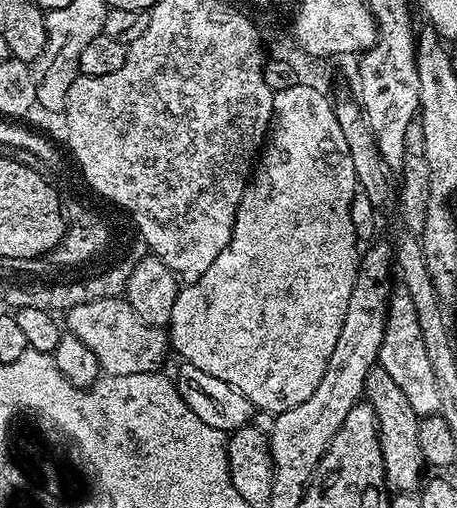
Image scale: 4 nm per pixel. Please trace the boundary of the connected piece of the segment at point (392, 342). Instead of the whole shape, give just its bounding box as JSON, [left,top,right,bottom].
[377,285,441,416]

